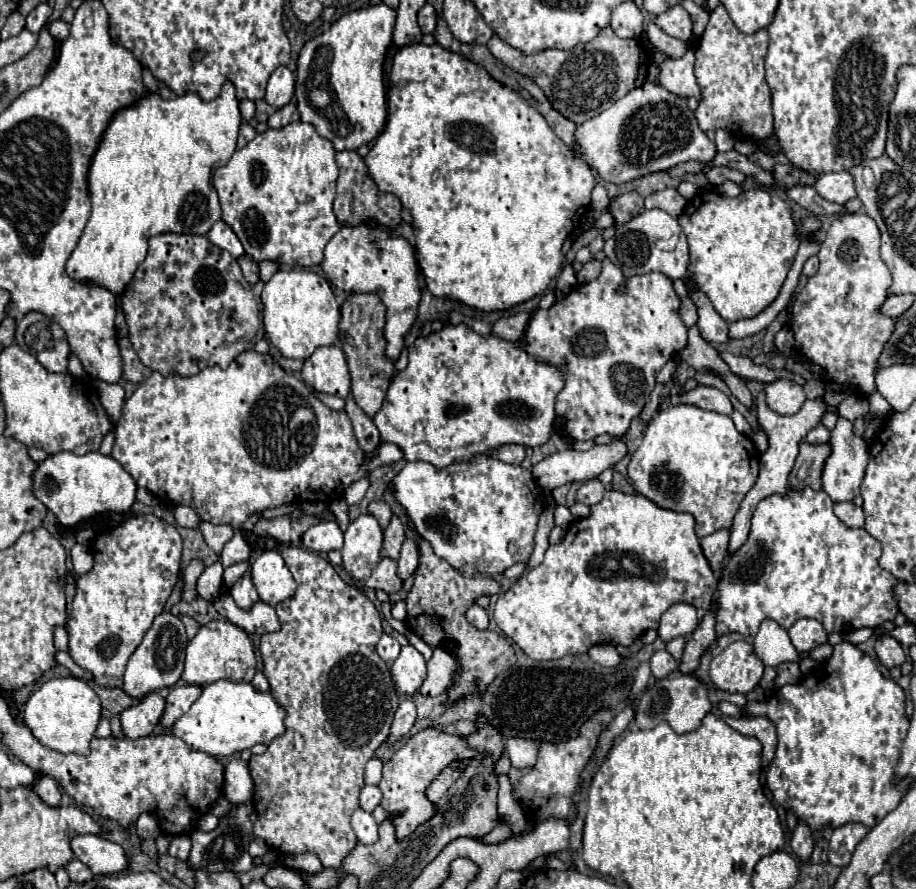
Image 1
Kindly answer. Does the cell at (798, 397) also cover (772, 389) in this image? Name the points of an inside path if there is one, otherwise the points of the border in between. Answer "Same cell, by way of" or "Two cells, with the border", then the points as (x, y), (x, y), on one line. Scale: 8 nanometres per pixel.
Same cell, by way of (798, 396)

